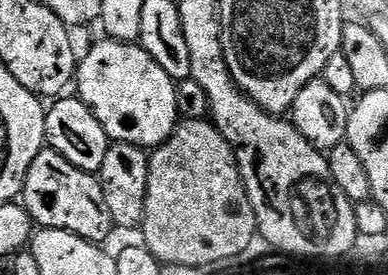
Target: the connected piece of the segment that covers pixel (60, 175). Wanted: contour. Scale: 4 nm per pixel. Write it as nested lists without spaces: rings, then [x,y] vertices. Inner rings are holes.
[[[51,149],[40,151],[34,157],[34,165],[26,173],[22,206],[31,215],[33,224],[54,231],[69,231],[97,245],[103,244],[103,239],[114,231],[103,183],[93,172],[70,165],[66,157]]]

